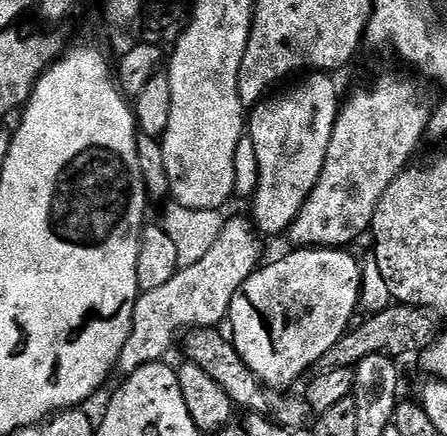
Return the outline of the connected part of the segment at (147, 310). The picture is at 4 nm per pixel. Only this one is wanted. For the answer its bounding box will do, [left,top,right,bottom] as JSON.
[117,217,262,375]

